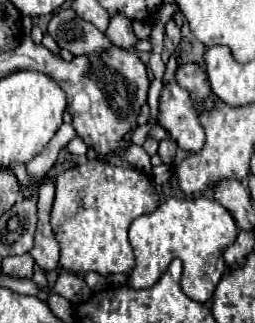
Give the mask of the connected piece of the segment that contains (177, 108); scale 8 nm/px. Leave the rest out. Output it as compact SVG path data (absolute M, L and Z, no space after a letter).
M177 83L165 85L161 91L159 125L181 149L189 153L199 153L205 145L205 133L191 97Z

